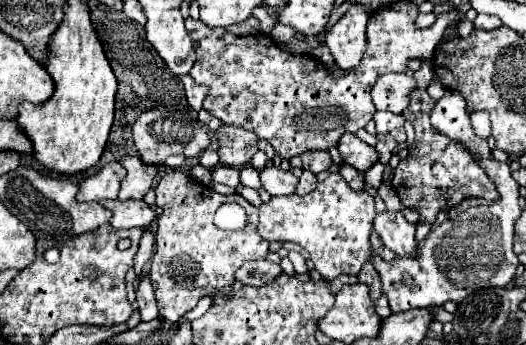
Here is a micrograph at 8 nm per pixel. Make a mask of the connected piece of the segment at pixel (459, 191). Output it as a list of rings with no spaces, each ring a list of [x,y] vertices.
[[[422,62],[420,70],[414,72],[416,88],[408,94],[408,106],[404,108],[402,116],[412,122],[416,130],[414,144],[408,148],[408,156],[400,160],[398,168],[394,170],[392,186],[402,202],[404,208],[416,210],[420,214],[420,220],[416,224],[434,224],[436,216],[440,212],[450,210],[452,206],[458,206],[464,198],[476,196],[484,200],[496,200],[498,190],[494,188],[494,182],[486,176],[486,172],[476,164],[476,160],[454,140],[446,140],[446,136],[434,132],[430,126],[430,112],[434,108],[434,100],[426,92],[428,84],[432,82],[434,72],[430,72],[430,62]]]

